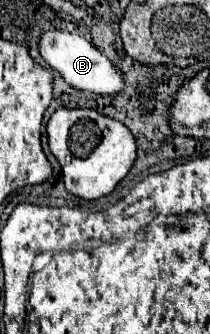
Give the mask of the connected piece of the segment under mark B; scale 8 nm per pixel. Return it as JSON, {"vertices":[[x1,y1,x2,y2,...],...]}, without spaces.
{"vertices":[[52,27,40,35,38,49,40,49,42,59,52,69,56,69,68,85,72,85,76,89,90,91,96,95,112,95,112,97,124,89,122,73,118,69,114,69,114,65,108,61,108,57,102,51,98,51,90,41,86,41,78,33,70,33,66,29]]}

